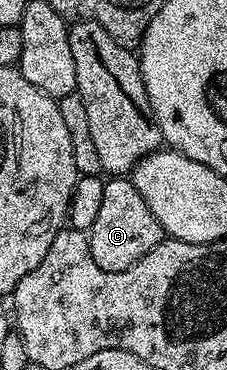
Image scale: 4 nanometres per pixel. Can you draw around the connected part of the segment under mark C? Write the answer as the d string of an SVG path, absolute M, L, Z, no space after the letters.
M111 176L104 181L101 209L97 212L97 220L89 228L89 241L93 260L102 270L116 274L128 270L141 256L145 256L165 235L157 216L149 212L149 204L137 192L137 188L127 176Z

